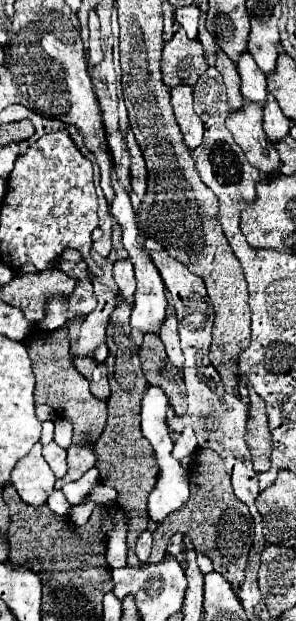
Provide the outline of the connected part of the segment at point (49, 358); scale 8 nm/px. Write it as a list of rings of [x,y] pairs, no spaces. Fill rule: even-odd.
[[[59,328],[53,332],[41,330],[41,334],[33,334],[29,342],[25,342],[31,368],[35,374],[35,404],[47,404],[55,410],[59,418],[67,418],[73,422],[73,444],[85,444],[87,440],[97,440],[105,422],[107,422],[107,404],[97,400],[89,392],[89,382],[75,370],[69,356],[69,336],[67,328]]]

